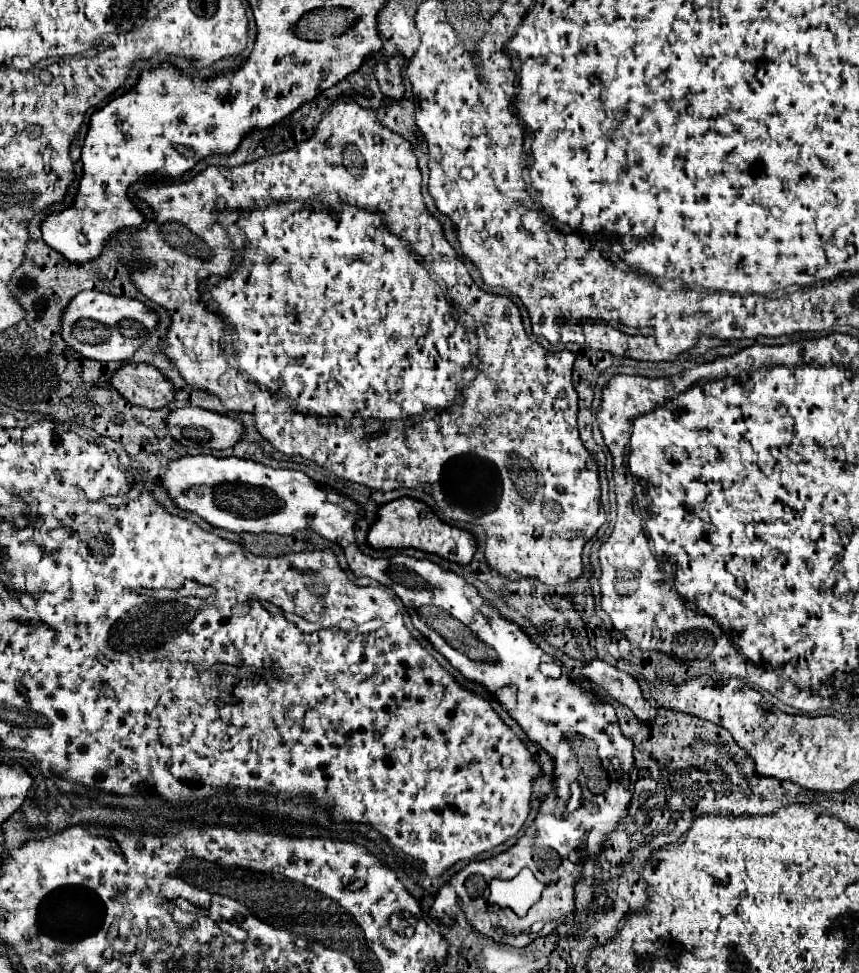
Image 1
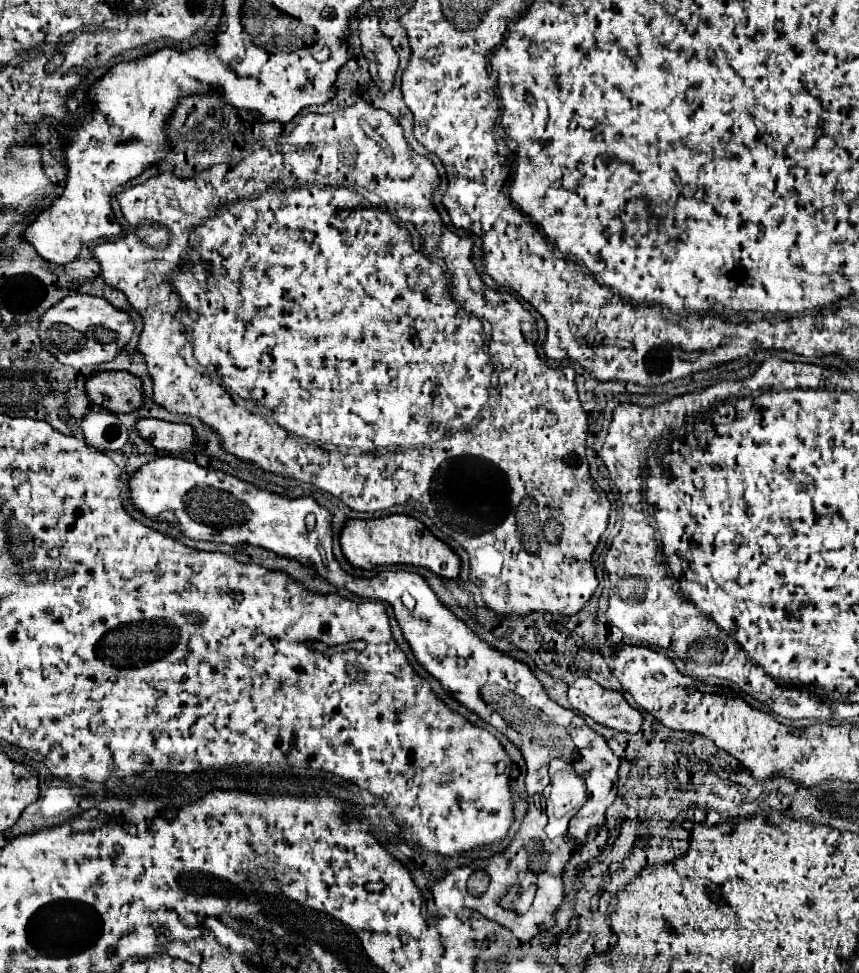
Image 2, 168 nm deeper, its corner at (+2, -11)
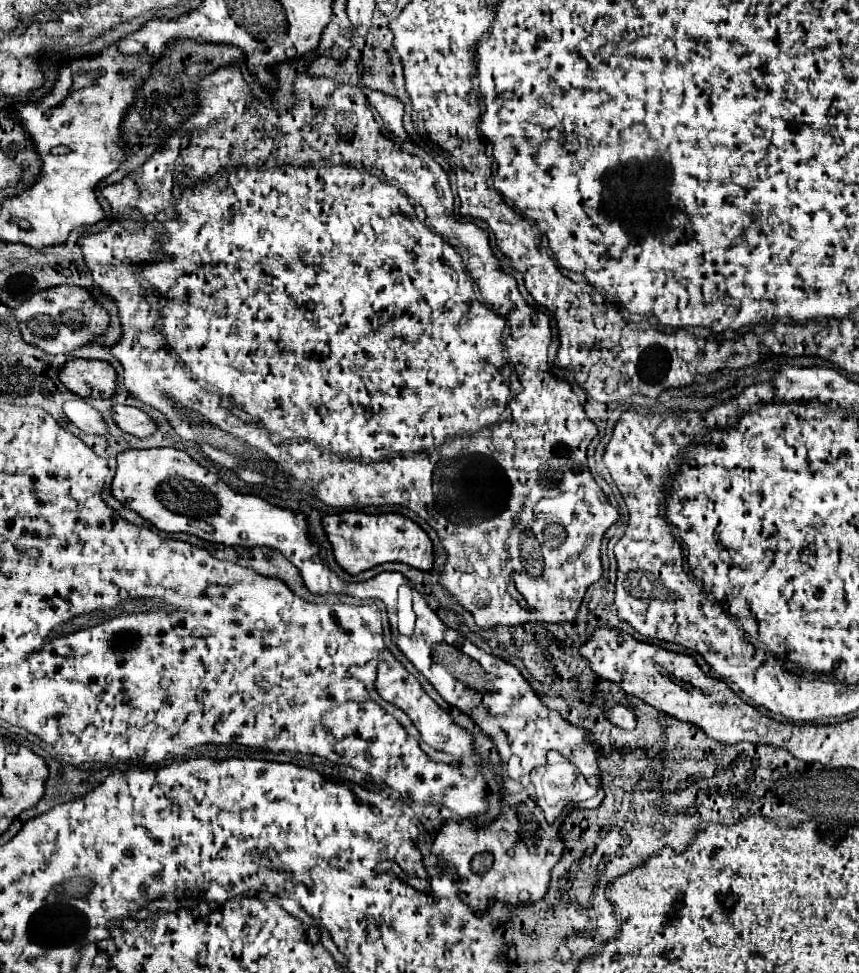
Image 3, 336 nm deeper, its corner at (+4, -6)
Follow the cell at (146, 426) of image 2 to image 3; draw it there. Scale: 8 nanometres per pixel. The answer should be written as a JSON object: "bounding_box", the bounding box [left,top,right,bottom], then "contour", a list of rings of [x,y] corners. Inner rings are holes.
{"bounding_box":[111,406,155,438],"contour":[[[113,406],[111,416],[115,420],[115,424],[127,432],[133,434],[137,438],[145,438],[149,434],[155,432],[155,422],[139,408],[131,408],[131,406]]]}

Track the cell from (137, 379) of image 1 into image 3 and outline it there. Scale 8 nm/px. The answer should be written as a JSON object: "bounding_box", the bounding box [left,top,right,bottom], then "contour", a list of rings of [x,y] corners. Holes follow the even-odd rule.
{"bounding_box":[57,358,115,398],"contour":[[[73,358],[57,370],[57,378],[81,398],[111,398],[115,392],[115,370],[105,360]]]}

